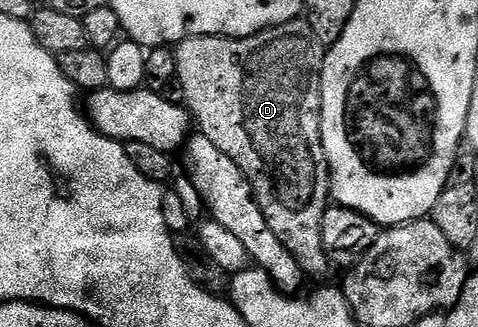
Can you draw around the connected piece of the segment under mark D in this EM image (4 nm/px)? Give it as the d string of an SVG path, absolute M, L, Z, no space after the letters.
M301 17L291 19L289 23L283 23L277 27L271 27L265 31L259 31L257 35L251 35L245 39L226 39L222 35L203 35L193 39L183 39L181 43L175 44L176 53L176 79L182 83L185 101L183 106L188 108L188 114L192 116L192 122L198 128L199 134L210 137L214 145L246 177L246 181L252 190L252 196L262 209L262 217L266 217L266 225L282 241L282 245L295 257L305 276L324 275L330 270L328 254L324 252L322 245L322 217L330 206L330 184L328 182L328 162L324 156L324 146L322 145L322 133L320 132L320 69L322 66L322 48L318 37L314 37L314 29L310 29L308 20Z

